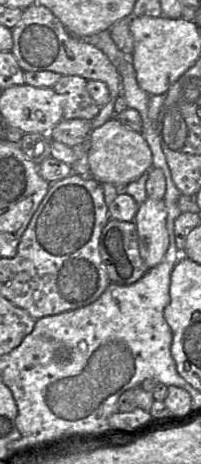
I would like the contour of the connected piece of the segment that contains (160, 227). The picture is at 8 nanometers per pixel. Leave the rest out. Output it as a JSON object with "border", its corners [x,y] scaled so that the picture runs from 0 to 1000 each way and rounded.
{"border":[[[736,425],[697,440],[667,481],[682,489],[697,550],[741,580],[816,556],[841,530],[831,455],[816,431]]]}

